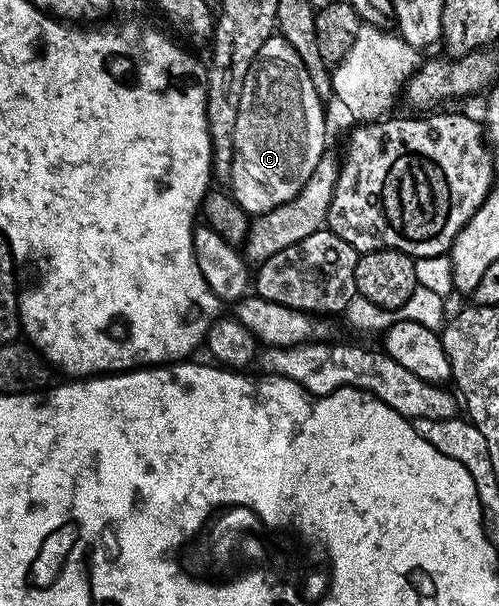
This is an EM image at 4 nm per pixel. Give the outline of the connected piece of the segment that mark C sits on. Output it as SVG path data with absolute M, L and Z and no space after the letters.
M280 35L268 38L264 47L260 47L260 51L248 71L248 79L244 79L244 95L240 95L240 115L236 115L236 131L234 132L234 152L236 156L232 159L228 189L236 199L236 203L240 203L240 207L244 207L246 213L257 215L267 213L272 207L280 207L280 203L288 203L288 199L296 196L300 187L304 187L304 183L308 183L308 175L312 175L312 171L316 171L316 163L320 163L322 154L327 152L328 149L328 145L326 145L326 113L322 110L322 105L324 105L323 98L318 96L316 87L300 59L300 55L296 55L296 51Z

